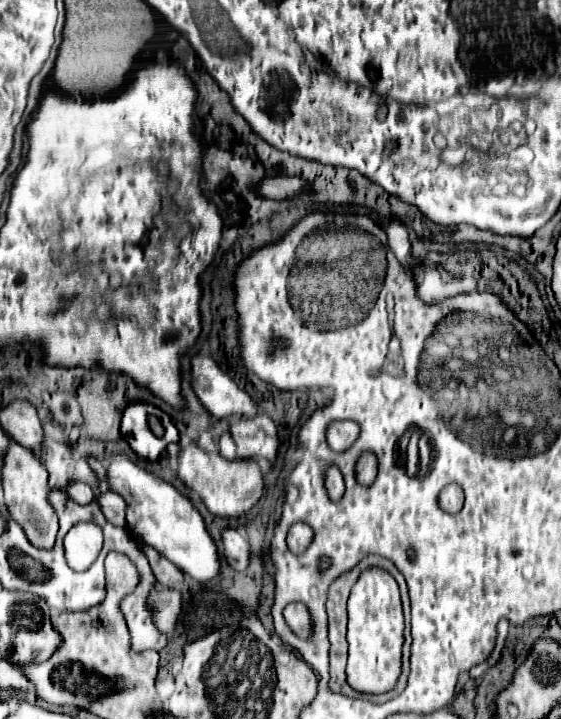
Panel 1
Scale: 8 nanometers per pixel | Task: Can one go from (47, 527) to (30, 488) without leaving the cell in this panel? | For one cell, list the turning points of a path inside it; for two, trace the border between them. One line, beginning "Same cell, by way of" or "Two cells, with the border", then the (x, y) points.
Same cell, by way of (34, 499)

